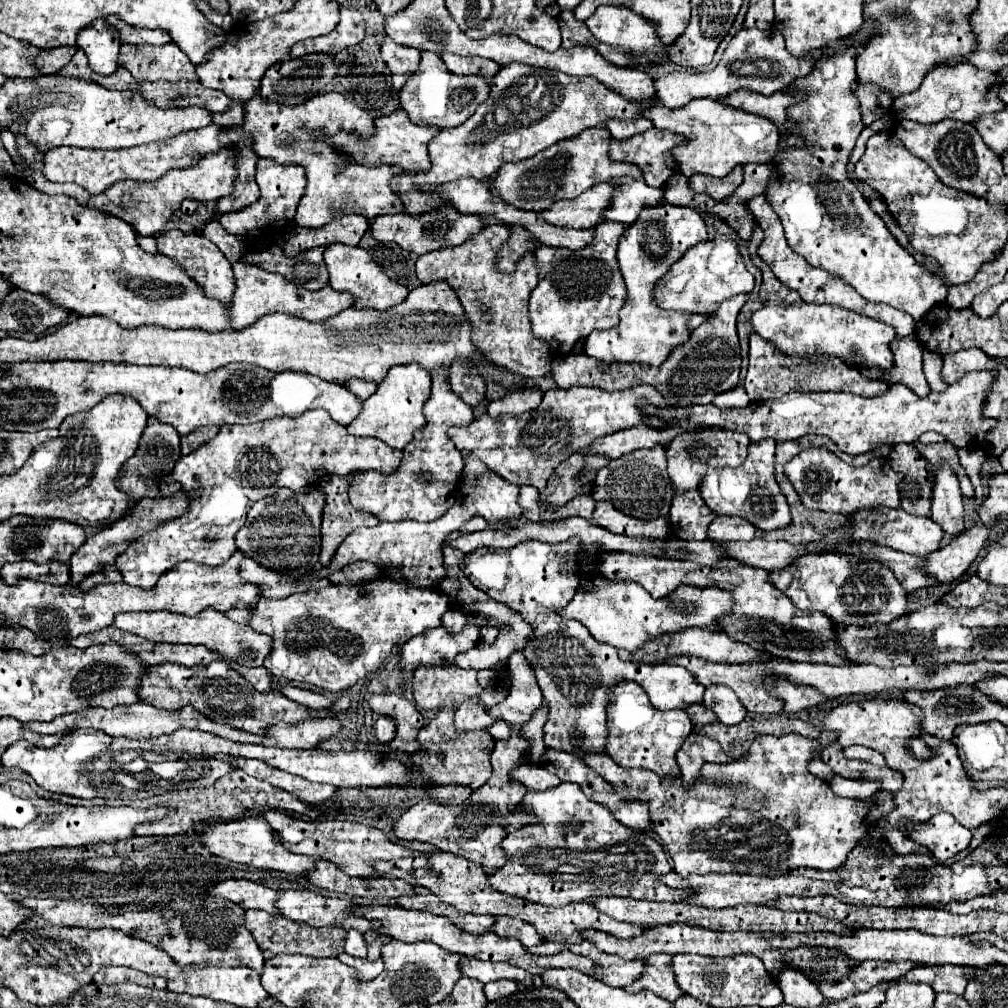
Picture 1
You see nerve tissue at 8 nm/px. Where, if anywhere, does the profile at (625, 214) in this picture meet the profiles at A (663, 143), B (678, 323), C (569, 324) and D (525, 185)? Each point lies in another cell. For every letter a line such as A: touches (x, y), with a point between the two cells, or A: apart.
A: touches (650, 185)
B: touches (641, 210)
C: touches (615, 221)
D: touches (626, 176)

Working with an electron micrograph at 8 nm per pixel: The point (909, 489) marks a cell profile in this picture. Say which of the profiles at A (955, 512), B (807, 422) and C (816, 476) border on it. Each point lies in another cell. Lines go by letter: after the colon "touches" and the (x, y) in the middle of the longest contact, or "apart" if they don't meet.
A: touches (934, 478)
B: touches (902, 442)
C: touches (899, 482)

